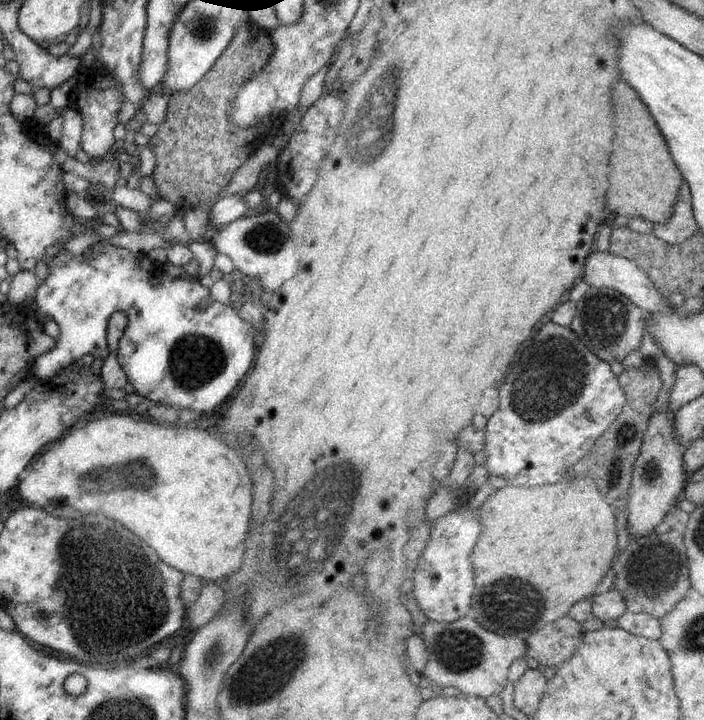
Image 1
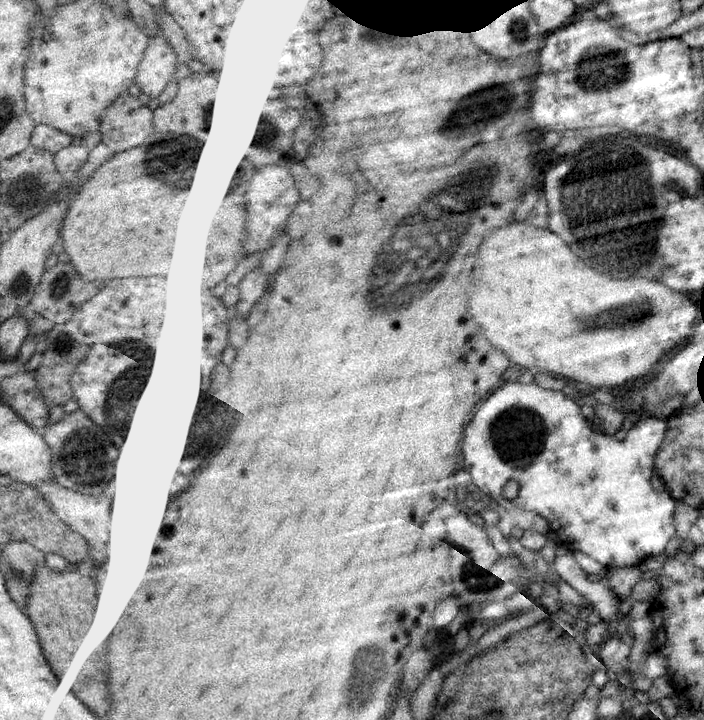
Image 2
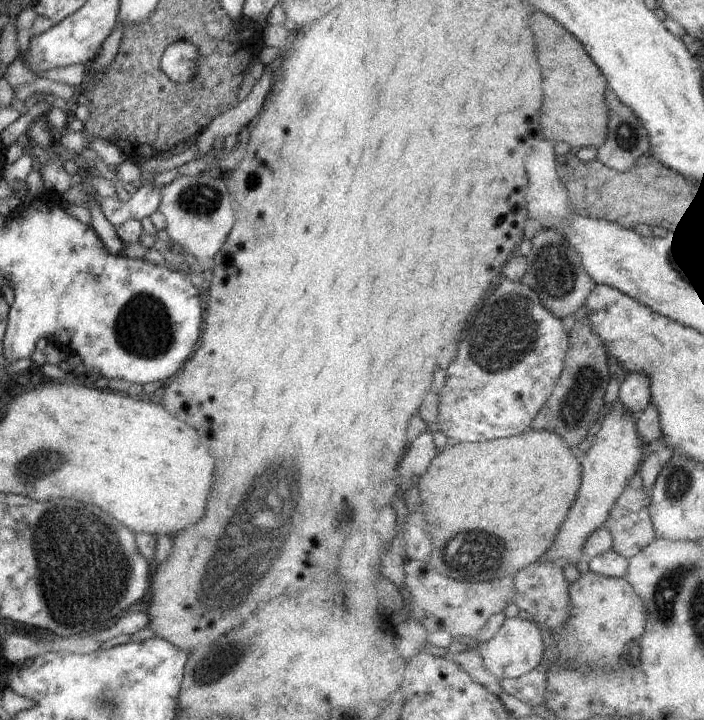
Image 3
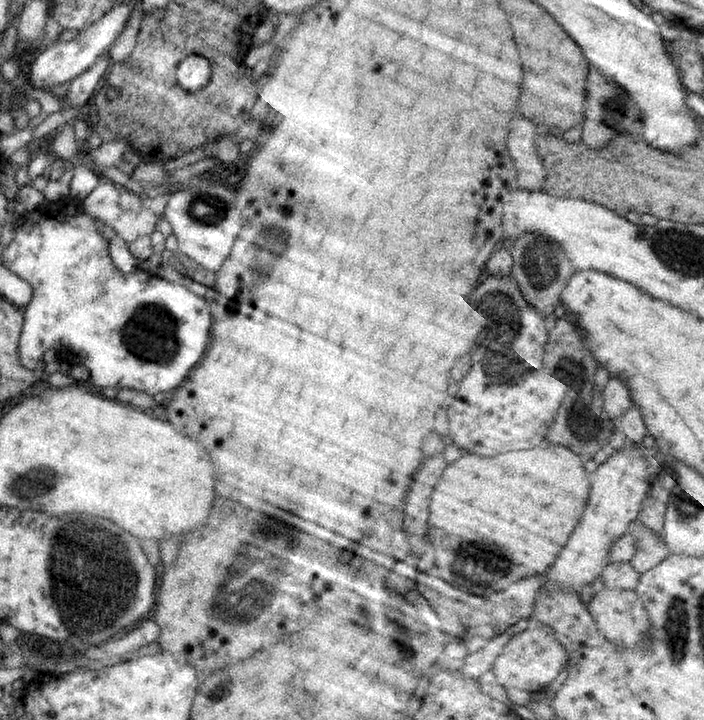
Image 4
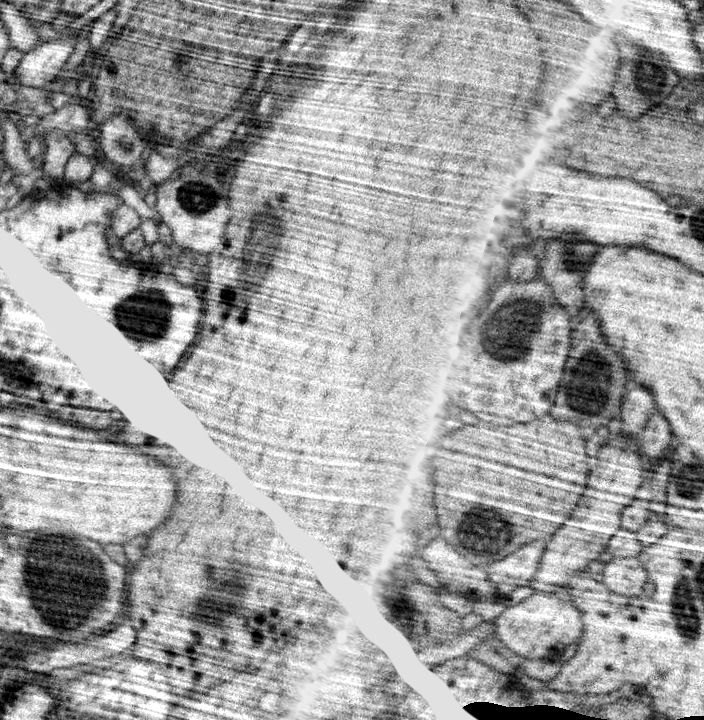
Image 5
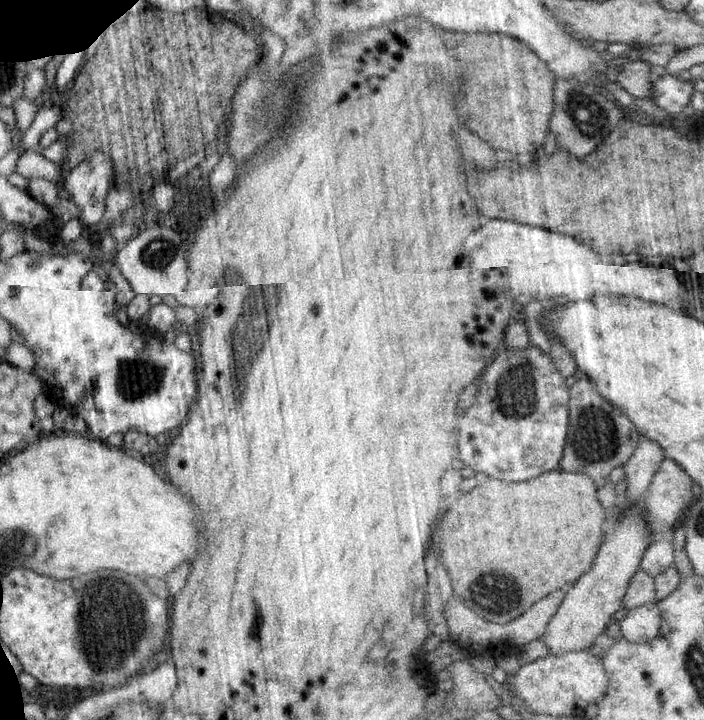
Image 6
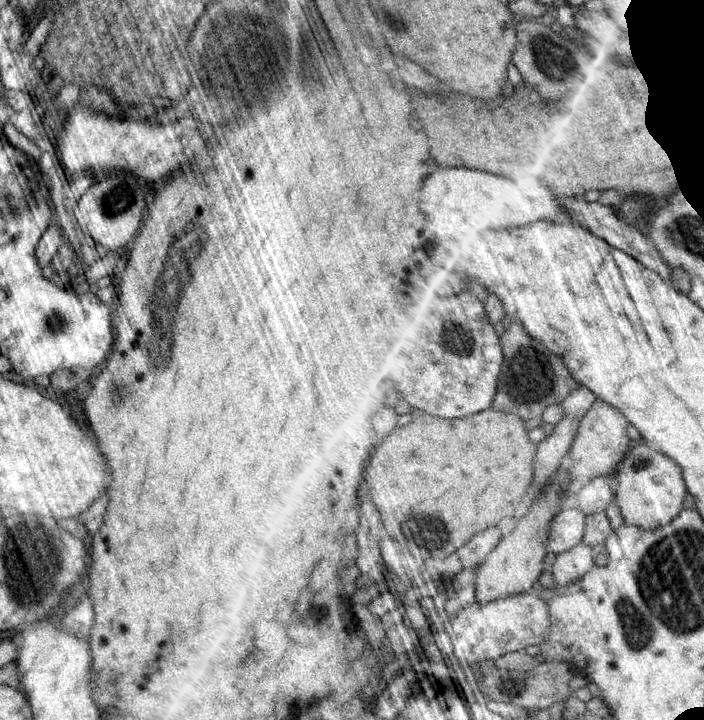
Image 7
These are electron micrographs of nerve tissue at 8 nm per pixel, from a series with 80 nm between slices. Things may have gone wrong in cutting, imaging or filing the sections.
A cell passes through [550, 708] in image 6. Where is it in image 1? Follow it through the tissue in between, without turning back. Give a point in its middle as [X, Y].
[529, 691]

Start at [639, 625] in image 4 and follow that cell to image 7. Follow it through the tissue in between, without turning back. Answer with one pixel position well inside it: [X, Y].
[569, 568]

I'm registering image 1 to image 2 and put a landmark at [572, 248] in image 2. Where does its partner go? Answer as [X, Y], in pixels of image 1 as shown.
[145, 549]

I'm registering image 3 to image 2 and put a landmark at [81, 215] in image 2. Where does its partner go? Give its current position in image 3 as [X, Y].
[567, 490]

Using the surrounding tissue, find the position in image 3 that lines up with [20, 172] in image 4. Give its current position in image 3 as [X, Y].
[7, 160]

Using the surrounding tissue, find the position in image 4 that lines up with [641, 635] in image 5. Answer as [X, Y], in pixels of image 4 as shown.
[630, 674]

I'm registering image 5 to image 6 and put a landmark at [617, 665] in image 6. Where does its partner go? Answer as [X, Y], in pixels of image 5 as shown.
[601, 612]

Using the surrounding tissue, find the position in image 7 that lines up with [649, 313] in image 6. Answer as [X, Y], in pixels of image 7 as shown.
[583, 251]

